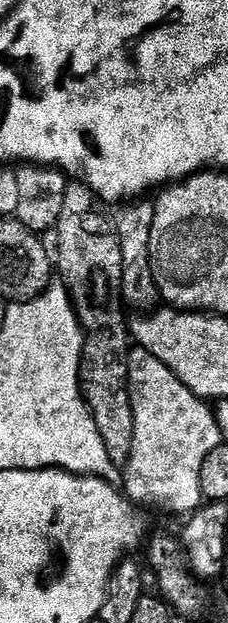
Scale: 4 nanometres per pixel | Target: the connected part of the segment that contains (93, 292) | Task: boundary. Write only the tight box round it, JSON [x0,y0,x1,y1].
[55,183,133,468]

